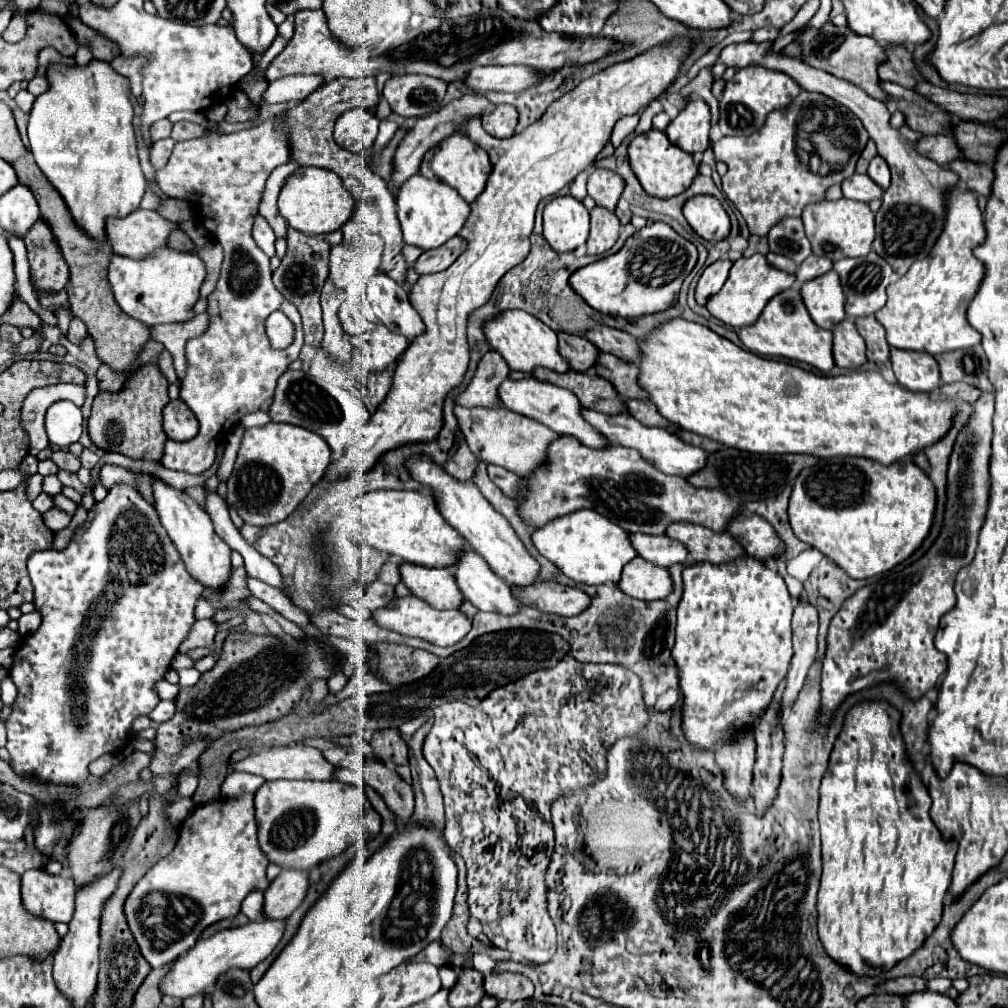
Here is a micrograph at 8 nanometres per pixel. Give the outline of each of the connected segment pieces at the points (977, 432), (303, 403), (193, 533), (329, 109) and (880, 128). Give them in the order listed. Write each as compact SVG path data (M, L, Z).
M984 392L972 410L972 416L966 424L966 428L958 434L954 450L950 454L948 462L948 474L946 474L946 510L944 510L944 522L938 538L934 544L912 564L908 564L902 570L890 570L888 574L880 576L880 582L872 582L864 588L860 588L854 596L850 596L842 610L832 620L832 630L828 632L828 648L826 658L822 662L822 722L828 722L832 712L838 708L838 704L856 690L862 690L866 686L872 686L876 682L894 680L898 682L910 698L924 696L932 686L936 686L940 674L946 670L946 656L934 648L934 634L938 628L938 620L942 614L950 610L950 606L956 604L954 594L954 582L960 568L968 566L974 560L976 542L980 528L984 524L984 516L988 510L990 500L990 476L988 476L988 464L992 454L992 414L994 414L994 394Z
M286 370L278 378L276 394L268 410L272 422L288 422L294 426L302 426L306 430L312 430L320 434L332 448L334 458L340 458L348 442L362 434L364 426L370 420L370 414L360 398L350 394L348 390L334 386L326 380L314 378L308 372L302 370Z
M152 476L152 490L154 490L154 506L160 516L162 526L166 528L170 540L176 544L188 572L204 584L204 588L222 588L230 578L230 546L214 532L214 524L210 514L184 490L174 488L160 476Z
M370 76L368 78L356 78L356 80L338 78L338 80L332 80L328 84L322 84L316 92L312 92L296 108L286 110L286 116L278 124L278 130L282 130L286 140L288 140L292 162L296 162L300 166L318 166L318 168L326 168L326 170L336 172L342 178L344 186L354 194L356 200L370 202L370 204L376 204L380 208L380 216L384 220L384 228L382 228L380 236L386 240L380 270L386 270L386 274L390 274L396 282L404 284L408 264L400 252L404 242L402 242L402 232L400 232L400 224L396 218L394 194L390 194L386 182L378 174L370 172L370 168L362 156L348 152L348 150L342 150L332 138L332 128L334 128L334 122L340 114L344 114L346 110L350 110L354 106L372 108L376 104L378 104L378 90L376 90L374 78L370 78Z
M740 42L740 44L730 44L722 50L720 60L726 66L738 66L744 68L750 62L756 62L764 68L772 68L772 70L780 70L784 74L788 74L790 78L794 78L802 90L808 92L820 92L824 96L834 98L836 102L844 104L846 108L850 108L864 124L864 128L868 130L870 138L876 142L878 146L878 154L888 162L890 172L892 172L892 184L886 190L884 198L882 198L882 208L876 214L876 240L874 240L874 252L880 254L886 262L890 262L890 266L894 268L896 274L904 276L908 272L908 268L912 266L912 262L922 260L930 254L932 246L936 244L936 240L940 238L944 224L946 224L946 210L948 210L948 190L956 188L960 184L960 178L948 170L946 166L940 166L936 162L932 162L926 156L920 156L914 146L900 136L898 130L890 128L888 120L890 120L890 110L884 102L874 100L872 96L868 96L864 90L860 90L858 86L836 78L824 70L812 68L808 64L804 64L800 58L788 58L782 54L770 54L770 42L762 42L762 44L754 44L754 42Z

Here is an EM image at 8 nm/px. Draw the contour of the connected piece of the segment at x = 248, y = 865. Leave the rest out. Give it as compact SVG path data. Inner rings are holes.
M244 794L232 800L216 800L198 806L180 826L180 838L174 850L154 864L132 888L124 902L126 922L134 934L142 956L152 968L162 968L176 960L180 954L190 950L200 938L202 930L210 924L236 916L240 912L240 902L250 890L266 890L266 866L268 858L262 854L256 840L256 820L252 794Z

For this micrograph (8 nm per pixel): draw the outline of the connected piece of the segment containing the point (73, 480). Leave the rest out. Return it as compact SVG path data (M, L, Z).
M58 470L58 480L64 484L64 486L72 486L72 488L76 488L78 492L86 492L86 488L80 484L80 480L78 480L78 476L74 474L74 472L68 472L68 470Z

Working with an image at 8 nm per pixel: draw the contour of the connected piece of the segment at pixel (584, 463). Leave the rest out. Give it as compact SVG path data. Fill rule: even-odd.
M560 436L550 442L546 462L522 478L522 494L528 494L528 498L522 498L522 504L516 502L516 510L534 528L544 526L556 516L588 508L606 514L606 518L626 532L664 534L670 522L692 522L714 532L724 532L726 522L740 512L738 504L722 490L694 488L686 478L666 476L650 466L638 450L624 446L588 448L574 436Z

